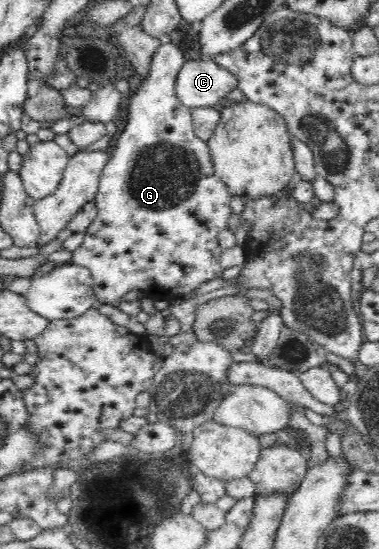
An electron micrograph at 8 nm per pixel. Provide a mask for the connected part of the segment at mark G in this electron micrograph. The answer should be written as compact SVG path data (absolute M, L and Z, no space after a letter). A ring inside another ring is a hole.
M163 41L158 47L158 51L155 53L152 63L150 63L150 72L148 72L146 82L141 84L135 94L129 98L127 123L121 134L119 134L117 145L112 152L112 156L110 156L110 160L104 166L102 176L100 176L98 192L95 198L98 214L94 222L86 229L83 243L73 252L74 255L70 264L82 266L84 269L90 270L93 279L93 292L96 299L102 304L118 307L122 297L133 290L142 292L145 298L152 299L152 301L161 299L170 302L193 292L198 286L204 285L204 282L211 282L212 280L221 278L225 270L220 265L223 249L218 244L218 234L221 230L226 229L228 222L230 222L230 216L233 213L230 207L232 195L228 191L228 186L214 172L208 143L196 136L191 110L178 100L175 91L176 75L185 63L184 59L182 48L178 44L172 43L172 41Z

